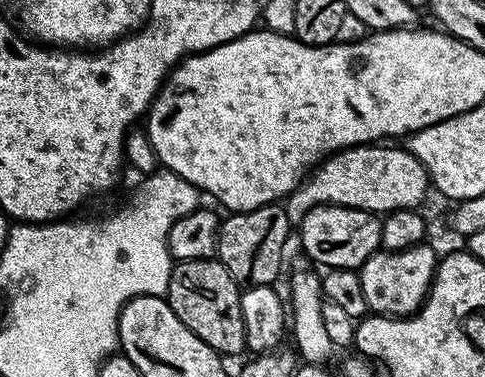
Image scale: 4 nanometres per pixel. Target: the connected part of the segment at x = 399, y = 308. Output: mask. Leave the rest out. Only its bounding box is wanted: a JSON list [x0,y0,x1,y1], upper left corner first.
[357,244,440,316]

